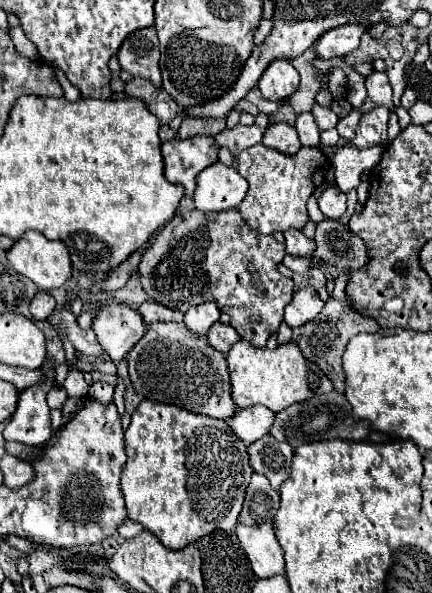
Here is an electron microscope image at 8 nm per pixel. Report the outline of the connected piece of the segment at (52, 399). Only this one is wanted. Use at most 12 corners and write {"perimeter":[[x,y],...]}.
{"perimeter":[[54,387],[46,400],[50,409],[60,409],[67,400],[63,387]]}

